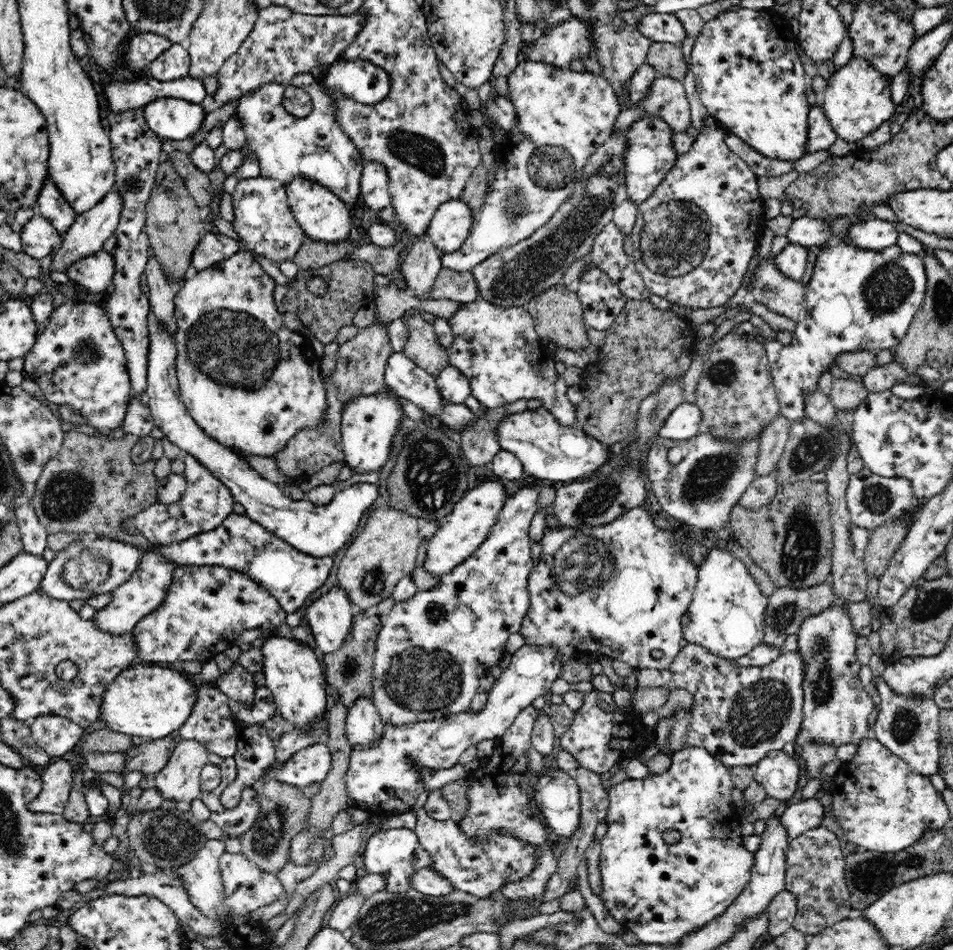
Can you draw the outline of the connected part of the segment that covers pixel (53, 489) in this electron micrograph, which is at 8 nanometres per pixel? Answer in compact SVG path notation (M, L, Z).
M66 429L60 452L44 465L35 482L36 491L29 500L44 530L48 534L97 535L131 544L142 551L150 550L148 540L139 534L124 534L120 526L124 518L157 502L156 458L142 464L131 459L132 448L138 440L139 437L130 433L114 439L109 435L93 436Z

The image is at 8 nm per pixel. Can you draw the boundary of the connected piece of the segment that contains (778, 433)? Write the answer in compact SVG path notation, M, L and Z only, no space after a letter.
M778 413L772 422L763 428L760 433L760 458L756 466L758 476L770 474L777 468L788 442L790 426L791 420Z

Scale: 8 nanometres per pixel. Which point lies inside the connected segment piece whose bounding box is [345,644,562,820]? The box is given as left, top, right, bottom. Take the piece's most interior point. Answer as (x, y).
(385, 776)

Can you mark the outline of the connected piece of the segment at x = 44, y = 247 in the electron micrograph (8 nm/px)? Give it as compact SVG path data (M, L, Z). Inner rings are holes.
M32 215L18 232L22 242L21 251L38 260L44 258L60 244L59 233L42 215Z

